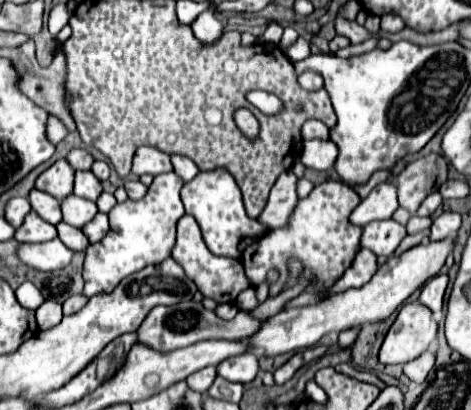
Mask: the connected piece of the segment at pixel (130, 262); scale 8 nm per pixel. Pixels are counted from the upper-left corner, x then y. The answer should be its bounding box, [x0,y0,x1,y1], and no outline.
[83,172,185,298]

